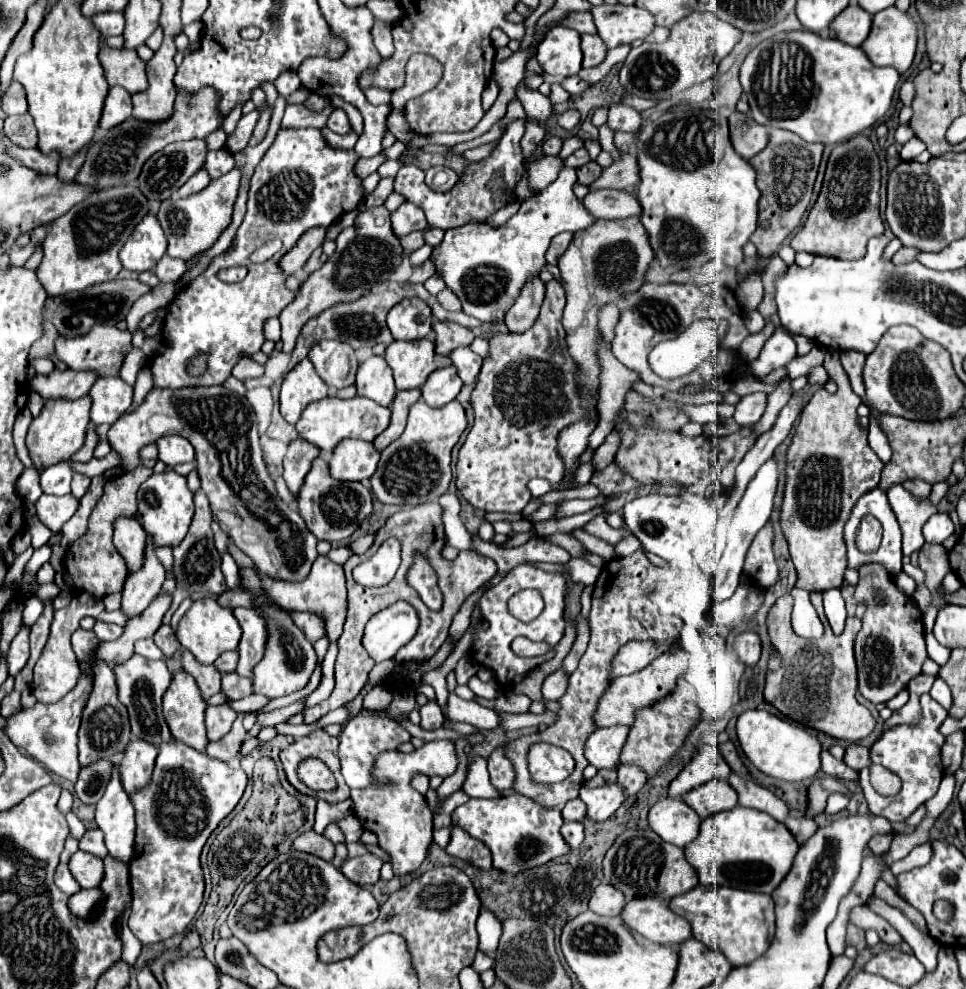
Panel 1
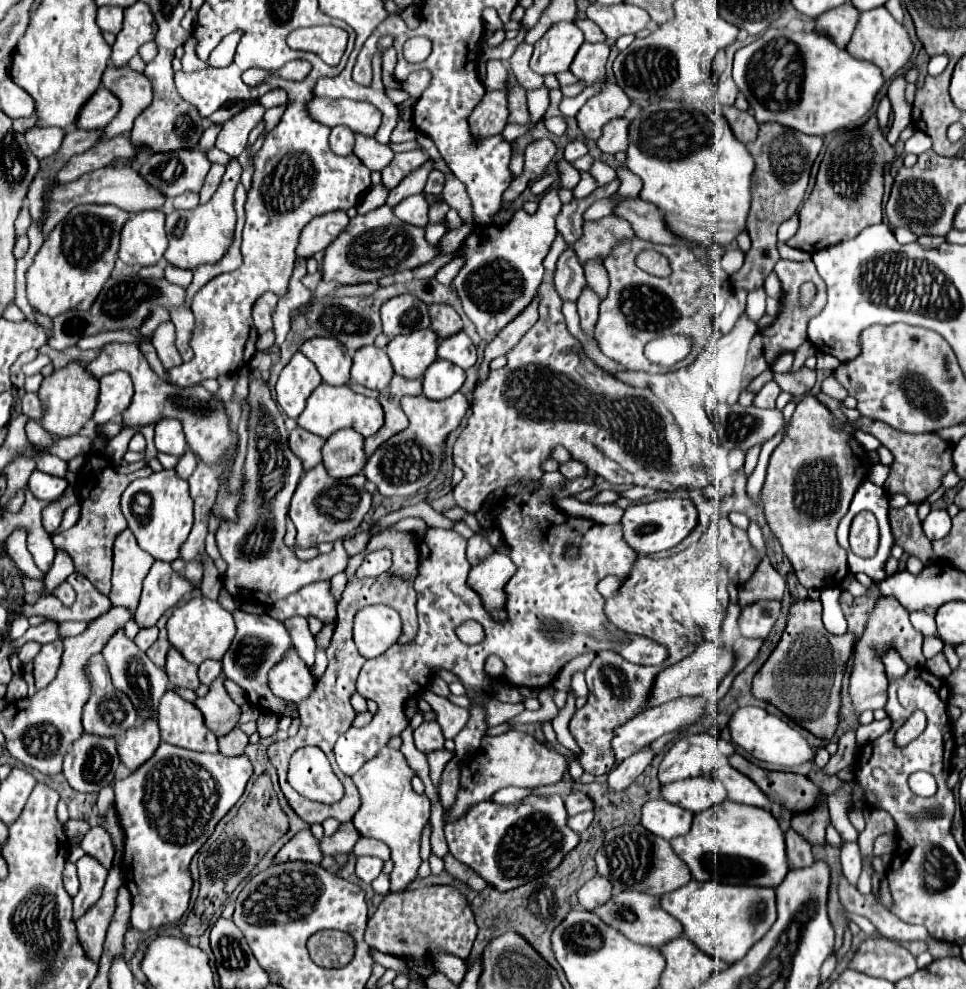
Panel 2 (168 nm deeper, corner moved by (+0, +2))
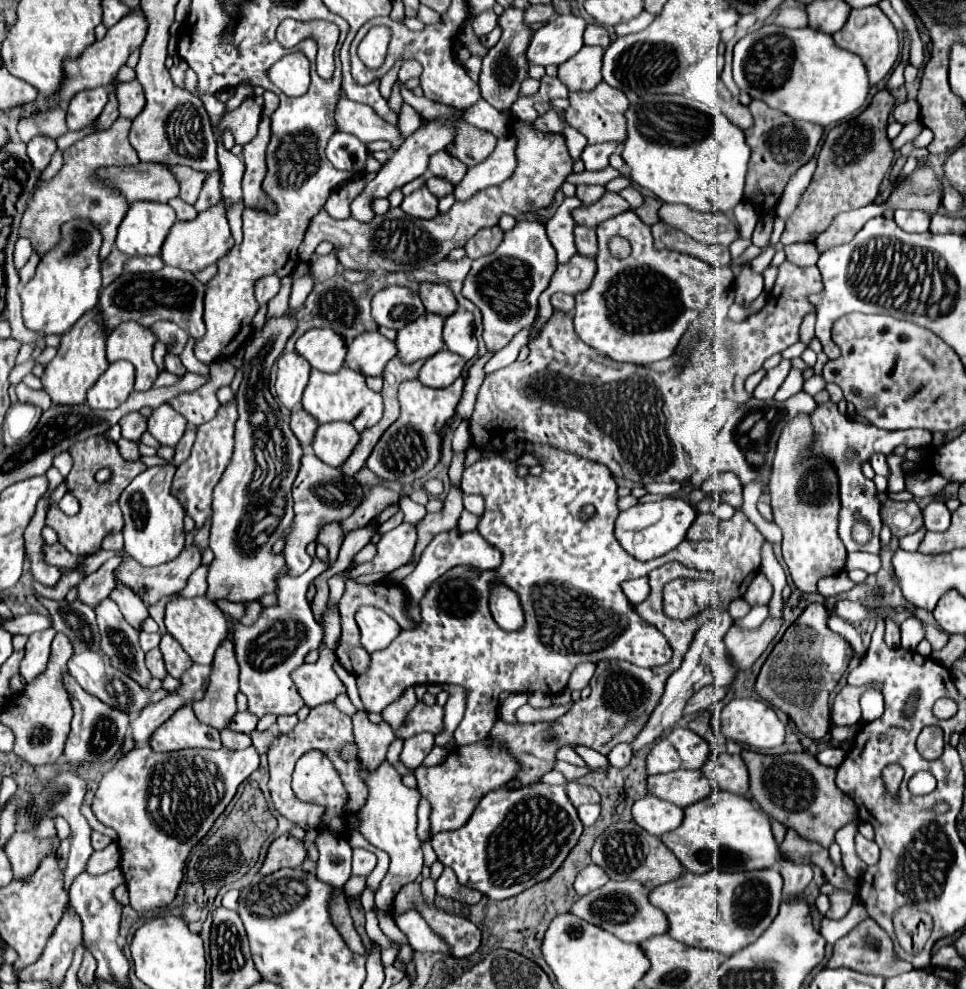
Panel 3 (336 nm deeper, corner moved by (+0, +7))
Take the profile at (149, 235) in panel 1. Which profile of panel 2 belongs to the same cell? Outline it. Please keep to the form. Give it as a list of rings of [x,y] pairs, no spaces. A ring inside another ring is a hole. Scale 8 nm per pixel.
[[[145,210],[133,214],[121,232],[119,258],[129,266],[153,266],[167,250],[165,214]]]

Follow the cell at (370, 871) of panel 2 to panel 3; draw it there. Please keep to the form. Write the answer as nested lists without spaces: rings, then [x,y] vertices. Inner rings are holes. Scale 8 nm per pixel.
[[[353,849],[353,873],[355,875],[369,875],[375,867],[377,859],[371,851],[367,849]]]

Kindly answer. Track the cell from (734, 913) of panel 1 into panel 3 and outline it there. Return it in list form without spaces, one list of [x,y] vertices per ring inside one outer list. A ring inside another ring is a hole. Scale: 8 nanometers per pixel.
[[[759,869],[755,873],[707,871],[703,875],[683,871],[675,881],[651,889],[649,901],[665,913],[669,921],[667,933],[675,941],[731,957],[757,941],[773,923],[781,905],[781,887],[783,879],[775,869]]]

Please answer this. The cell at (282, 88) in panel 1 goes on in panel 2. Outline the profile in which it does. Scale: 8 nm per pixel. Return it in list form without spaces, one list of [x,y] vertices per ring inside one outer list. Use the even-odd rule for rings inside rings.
[[[275,88],[275,90],[267,92],[263,98],[259,98],[259,102],[261,102],[265,108],[273,108],[273,106],[285,104],[285,102],[287,102],[287,92],[285,92],[283,88]]]

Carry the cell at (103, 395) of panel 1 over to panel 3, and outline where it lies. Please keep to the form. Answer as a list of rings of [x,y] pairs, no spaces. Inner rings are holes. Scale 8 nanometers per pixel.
[[[115,361],[89,389],[87,403],[91,409],[117,409],[133,391],[135,369],[127,361]]]

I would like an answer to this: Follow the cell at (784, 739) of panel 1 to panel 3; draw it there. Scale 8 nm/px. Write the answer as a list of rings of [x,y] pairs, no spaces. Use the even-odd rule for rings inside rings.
[[[733,699],[723,707],[723,735],[727,741],[749,745],[757,751],[785,743],[785,725],[777,713],[759,699]]]

